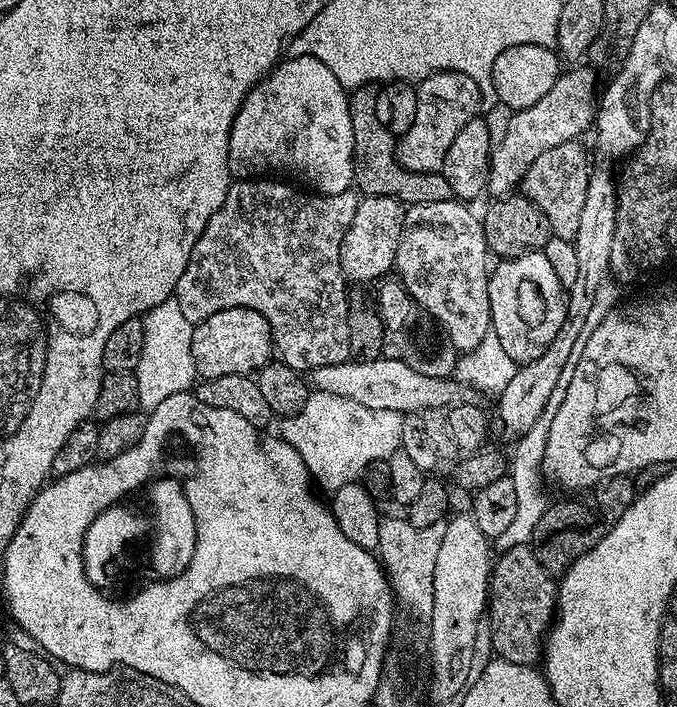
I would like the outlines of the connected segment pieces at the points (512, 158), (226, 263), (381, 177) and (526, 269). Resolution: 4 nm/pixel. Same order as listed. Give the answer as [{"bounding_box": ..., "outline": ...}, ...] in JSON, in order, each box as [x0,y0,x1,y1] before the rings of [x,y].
[{"bounding_box":[486,66,598,198],"outline":[[[572,66],[569,70],[561,71],[560,77],[554,82],[554,86],[550,86],[550,91],[546,93],[539,102],[534,102],[534,106],[522,109],[521,112],[512,112],[509,115],[508,125],[504,128],[504,137],[499,137],[498,143],[492,149],[492,161],[490,162],[490,170],[488,171],[488,187],[486,189],[487,195],[492,198],[499,198],[501,196],[507,196],[509,194],[515,193],[517,191],[518,185],[521,180],[523,180],[526,170],[530,170],[530,166],[534,166],[534,161],[542,154],[546,154],[546,150],[554,150],[554,146],[562,146],[567,140],[574,140],[583,137],[583,132],[593,127],[596,118],[596,109],[598,107],[598,88],[596,92],[596,80],[592,77],[593,69],[588,66],[583,66],[584,68],[576,68],[580,66]]]},{"bounding_box":[174,178,361,369],"outline":[[[236,178],[229,183],[226,202],[208,219],[206,230],[202,230],[198,242],[194,242],[194,250],[190,250],[190,262],[186,262],[182,278],[178,278],[174,299],[186,322],[194,326],[210,318],[210,314],[218,314],[218,310],[258,310],[272,331],[275,355],[291,368],[299,369],[300,364],[341,364],[352,359],[352,355],[340,251],[342,238],[350,222],[354,222],[354,210],[358,210],[361,197],[352,190],[329,196],[308,190],[299,192],[283,182],[288,183],[280,178]]]},{"bounding_box":[348,84,453,204],"outline":[[[363,84],[361,88],[351,89],[348,97],[348,109],[350,110],[350,126],[354,126],[354,154],[352,155],[352,178],[355,187],[364,196],[385,196],[399,200],[401,204],[421,204],[422,202],[446,202],[453,199],[450,190],[450,182],[440,172],[407,172],[400,165],[400,159],[396,157],[397,137],[393,136],[390,130],[378,118],[378,88],[375,84]]]},{"bounding_box":[488,250,566,366],"outline":[[[543,250],[527,252],[521,256],[509,256],[501,259],[497,264],[500,265],[497,268],[495,265],[488,277],[488,297],[492,315],[490,331],[498,336],[501,346],[516,365],[523,366],[538,358],[546,350],[546,346],[554,342],[558,330],[562,330],[566,311],[566,290],[558,282],[558,277],[554,274]]]}]

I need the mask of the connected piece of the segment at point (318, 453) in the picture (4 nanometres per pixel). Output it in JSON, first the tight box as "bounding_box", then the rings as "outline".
{"bounding_box":[278,390,404,492],"outline":[[[312,390],[302,410],[279,421],[278,435],[298,450],[313,481],[322,490],[333,492],[355,483],[374,461],[387,460],[399,451],[404,417],[398,411],[370,410],[350,398]]]}

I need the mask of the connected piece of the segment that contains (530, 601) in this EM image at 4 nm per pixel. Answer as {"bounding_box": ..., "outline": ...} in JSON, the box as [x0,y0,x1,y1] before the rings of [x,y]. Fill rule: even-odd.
{"bounding_box":[488,545,558,665],"outline":[[[529,545],[514,546],[495,557],[488,608],[495,655],[511,664],[535,665],[541,659],[546,637],[558,611],[558,584],[553,573],[547,572],[542,562],[538,562]]]}

